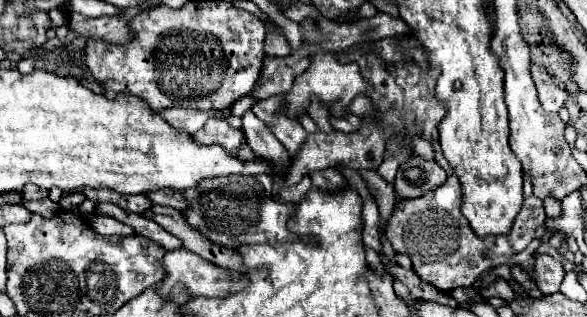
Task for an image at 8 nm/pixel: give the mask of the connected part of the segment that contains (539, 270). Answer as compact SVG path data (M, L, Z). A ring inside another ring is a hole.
M547 254L537 256L537 262L535 262L535 280L537 280L537 288L543 294L555 294L555 292L559 292L563 276L565 276L565 270L563 270L559 260L555 260L555 258L547 256Z

